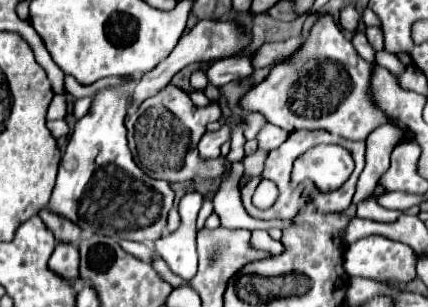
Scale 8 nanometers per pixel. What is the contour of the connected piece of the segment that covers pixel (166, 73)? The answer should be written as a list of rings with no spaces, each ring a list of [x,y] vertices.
[[[200,20],[192,32],[188,36],[184,36],[176,48],[170,52],[170,56],[166,60],[162,60],[154,70],[146,72],[142,76],[142,80],[134,86],[134,94],[132,94],[132,106],[130,106],[130,112],[134,112],[146,98],[154,96],[156,92],[160,92],[170,80],[172,76],[182,70],[184,66],[188,64],[194,64],[194,62],[210,62],[210,60],[218,60],[218,58],[226,58],[226,56],[232,56],[236,54],[238,50],[242,50],[246,44],[248,44],[248,36],[242,34],[236,26],[236,22],[216,22],[216,20]]]

